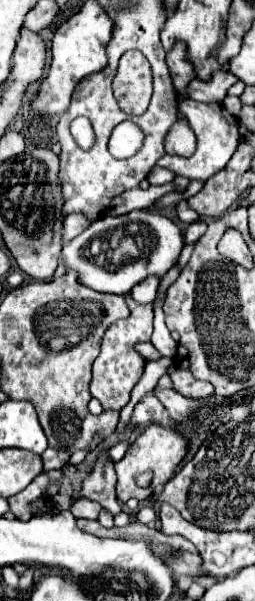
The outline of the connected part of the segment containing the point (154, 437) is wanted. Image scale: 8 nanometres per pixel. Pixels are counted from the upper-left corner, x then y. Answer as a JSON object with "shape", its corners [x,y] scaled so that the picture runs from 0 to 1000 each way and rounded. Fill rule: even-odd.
{"shape":[[[588,705],[541,729],[533,735],[494,749],[486,762],[471,769],[447,772],[455,779],[455,789],[463,789],[463,805],[455,805],[455,825],[471,835],[494,835],[510,829],[533,829],[533,832],[573,832],[620,809],[643,809],[675,789],[682,789],[682,779],[698,775],[698,769],[722,762],[729,755],[729,729],[714,729],[690,715],[675,712],[643,712],[643,709],[620,709],[620,705]],[[565,785],[596,785],[604,795],[588,802],[580,812],[549,815],[541,805],[533,805],[533,792],[565,789]]]}

